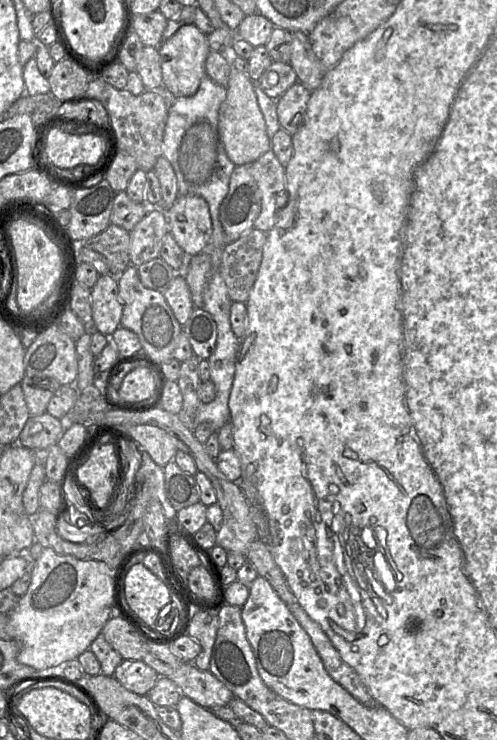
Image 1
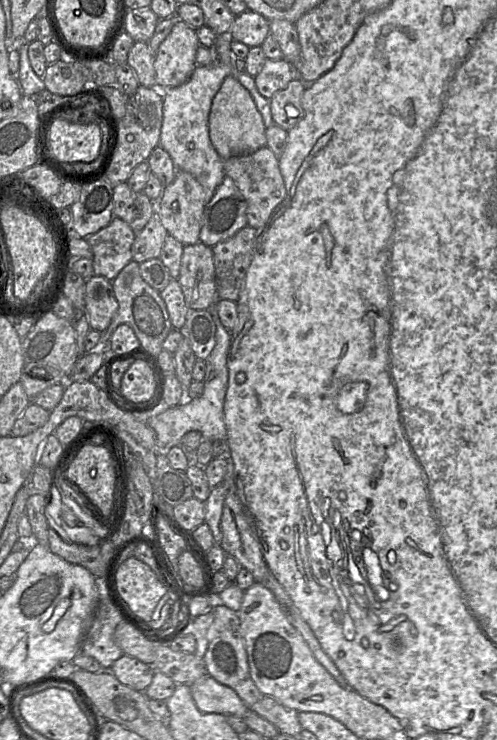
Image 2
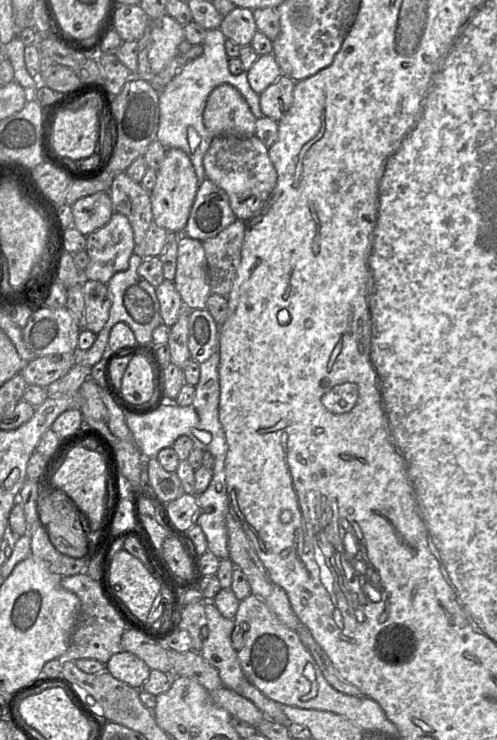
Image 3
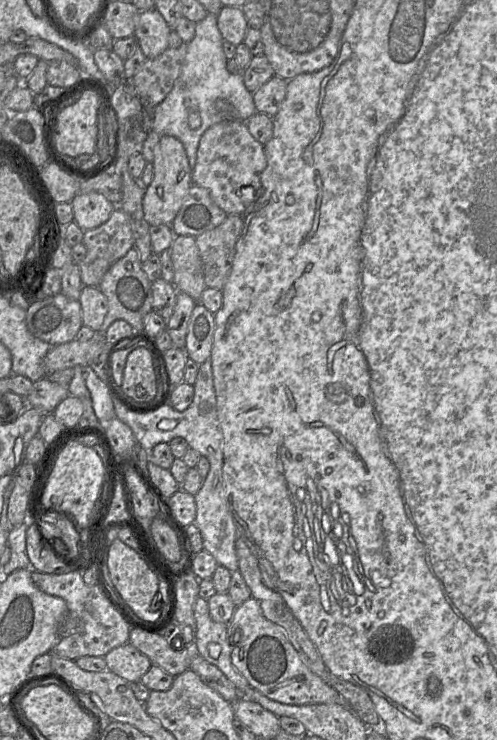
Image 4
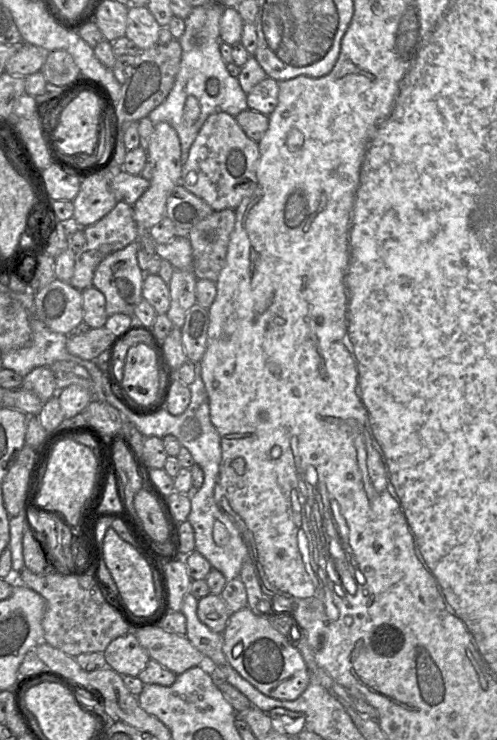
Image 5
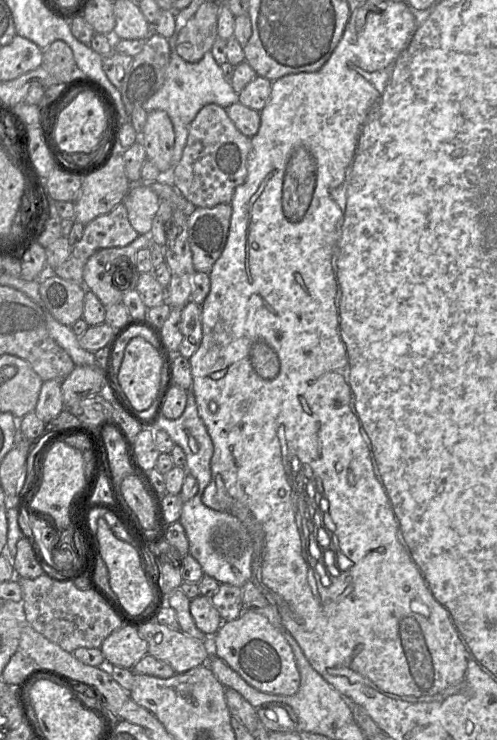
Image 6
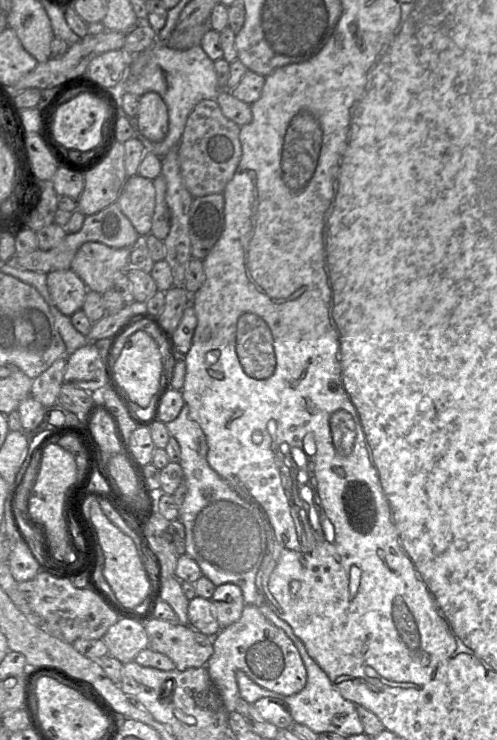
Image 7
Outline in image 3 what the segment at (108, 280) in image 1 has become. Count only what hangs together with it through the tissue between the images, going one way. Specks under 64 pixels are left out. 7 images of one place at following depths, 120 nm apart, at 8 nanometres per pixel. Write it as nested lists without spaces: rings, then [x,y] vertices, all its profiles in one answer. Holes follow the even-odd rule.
[[[83,280],[85,329],[98,334],[109,317],[111,298],[106,284],[94,280]]]

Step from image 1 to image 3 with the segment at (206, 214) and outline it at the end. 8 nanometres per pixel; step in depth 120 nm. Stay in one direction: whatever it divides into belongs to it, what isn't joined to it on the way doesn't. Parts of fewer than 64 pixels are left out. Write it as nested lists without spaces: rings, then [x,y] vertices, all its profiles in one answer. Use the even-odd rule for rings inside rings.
[[[178,148],[167,149],[165,158],[156,171],[156,182],[150,194],[153,222],[167,232],[183,234],[195,196],[199,187],[192,162]]]

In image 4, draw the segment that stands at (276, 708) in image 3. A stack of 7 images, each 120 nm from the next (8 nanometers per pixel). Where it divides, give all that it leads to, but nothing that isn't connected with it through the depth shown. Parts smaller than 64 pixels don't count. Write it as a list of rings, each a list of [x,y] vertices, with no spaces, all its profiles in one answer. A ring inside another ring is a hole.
[[[197,598],[194,605],[196,648],[205,660],[217,666],[238,691],[238,699],[252,700],[252,686],[234,667],[228,626],[212,620],[207,600]]]

